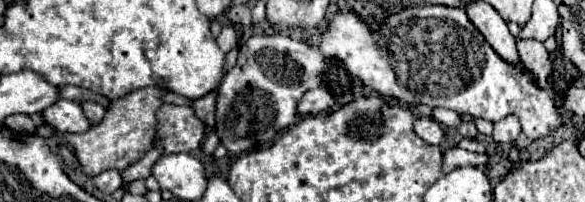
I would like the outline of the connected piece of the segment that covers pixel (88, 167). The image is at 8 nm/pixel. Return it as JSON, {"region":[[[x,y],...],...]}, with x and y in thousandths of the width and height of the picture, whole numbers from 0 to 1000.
{"region":[[[246,431],[246,441],[236,441],[236,450],[226,450],[212,480],[202,480],[202,490],[191,490],[185,540],[181,540],[181,569],[178,589],[154,629],[147,658],[137,658],[137,668],[116,668],[116,708],[126,728],[126,757],[130,757],[130,787],[140,827],[140,856],[161,876],[171,856],[171,787],[239,787],[256,728],[260,728],[260,698],[263,698],[263,668],[267,668],[267,589],[263,589],[263,559],[267,540],[277,520],[274,480],[277,480],[280,441],[274,431]]]}

